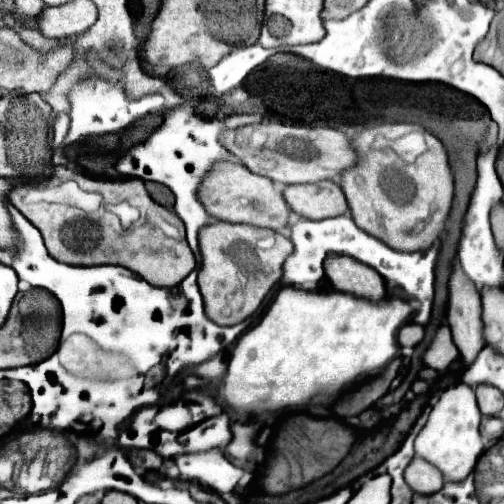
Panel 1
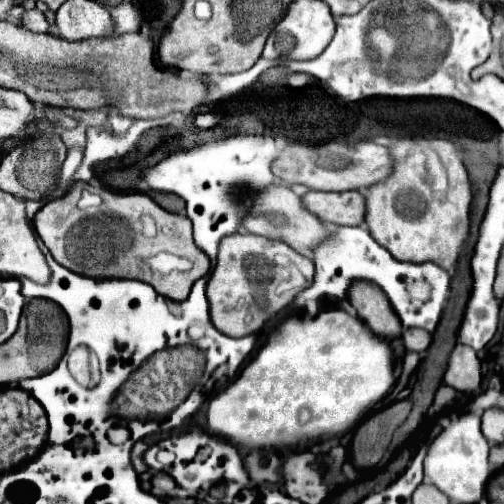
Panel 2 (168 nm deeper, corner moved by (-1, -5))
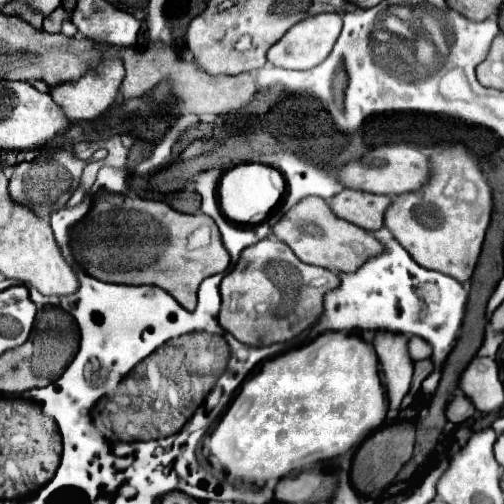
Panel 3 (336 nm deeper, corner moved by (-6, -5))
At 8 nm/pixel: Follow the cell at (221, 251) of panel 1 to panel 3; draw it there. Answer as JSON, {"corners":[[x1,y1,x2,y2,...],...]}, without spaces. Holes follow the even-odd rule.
{"corners":[[262,239,254,247,244,249,236,267,222,279,222,309,218,321,240,343,250,347,290,341,320,321,324,313,324,295,336,289,338,283,338,273,302,263,292,249,278,239],[266,309,278,311,278,319,266,319,262,315]]}

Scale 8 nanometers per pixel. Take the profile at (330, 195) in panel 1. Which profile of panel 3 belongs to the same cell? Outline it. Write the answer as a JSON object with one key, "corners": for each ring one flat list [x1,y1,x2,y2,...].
{"corners":[[344,189,330,201,330,207,340,219,364,227,366,231,378,231,384,227,384,213,390,203,392,201,386,195]]}

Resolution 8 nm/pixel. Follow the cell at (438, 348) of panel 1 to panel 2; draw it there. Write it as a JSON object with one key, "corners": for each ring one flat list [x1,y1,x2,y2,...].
{"corners":[[457,343,449,355,443,383,457,391,473,393,481,387,481,381,483,381,481,361,479,361,477,353,471,347]]}

